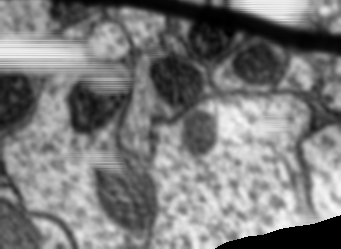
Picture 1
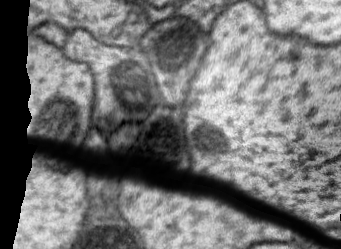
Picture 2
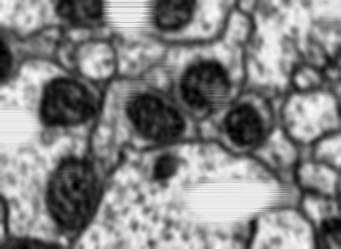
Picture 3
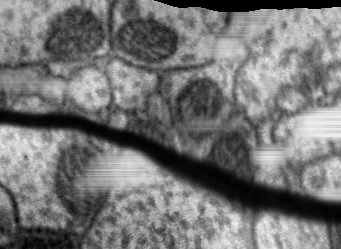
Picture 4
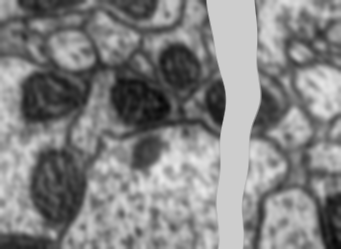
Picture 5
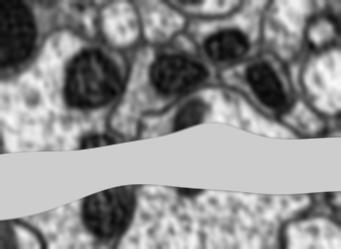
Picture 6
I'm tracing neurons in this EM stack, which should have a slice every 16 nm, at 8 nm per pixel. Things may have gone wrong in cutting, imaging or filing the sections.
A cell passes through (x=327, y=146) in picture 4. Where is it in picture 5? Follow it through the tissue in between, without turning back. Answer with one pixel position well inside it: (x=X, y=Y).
(x=330, y=90)

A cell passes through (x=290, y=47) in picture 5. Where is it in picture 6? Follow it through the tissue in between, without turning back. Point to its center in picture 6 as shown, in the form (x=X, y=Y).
(x=320, y=31)

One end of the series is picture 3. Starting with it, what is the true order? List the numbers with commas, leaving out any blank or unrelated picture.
3, 5, 6, 2, 1, 4

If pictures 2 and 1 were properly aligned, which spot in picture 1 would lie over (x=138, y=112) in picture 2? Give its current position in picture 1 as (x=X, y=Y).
(x=193, y=51)

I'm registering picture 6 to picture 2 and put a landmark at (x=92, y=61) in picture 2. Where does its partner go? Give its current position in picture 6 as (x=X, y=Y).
(x=243, y=10)

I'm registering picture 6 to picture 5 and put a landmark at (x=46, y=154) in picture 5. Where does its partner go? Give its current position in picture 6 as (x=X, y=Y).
(x=88, y=139)

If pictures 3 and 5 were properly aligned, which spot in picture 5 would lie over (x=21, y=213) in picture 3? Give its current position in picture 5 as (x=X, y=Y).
(x=8, y=211)

